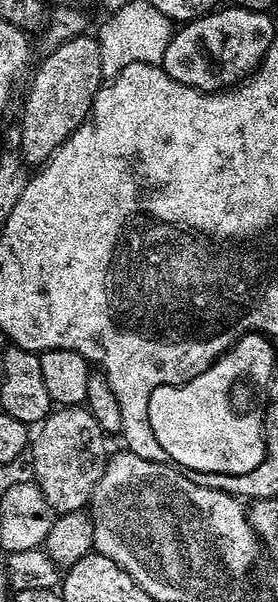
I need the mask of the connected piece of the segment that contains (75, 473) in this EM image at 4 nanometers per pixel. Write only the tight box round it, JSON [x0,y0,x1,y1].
[32,407,107,514]

